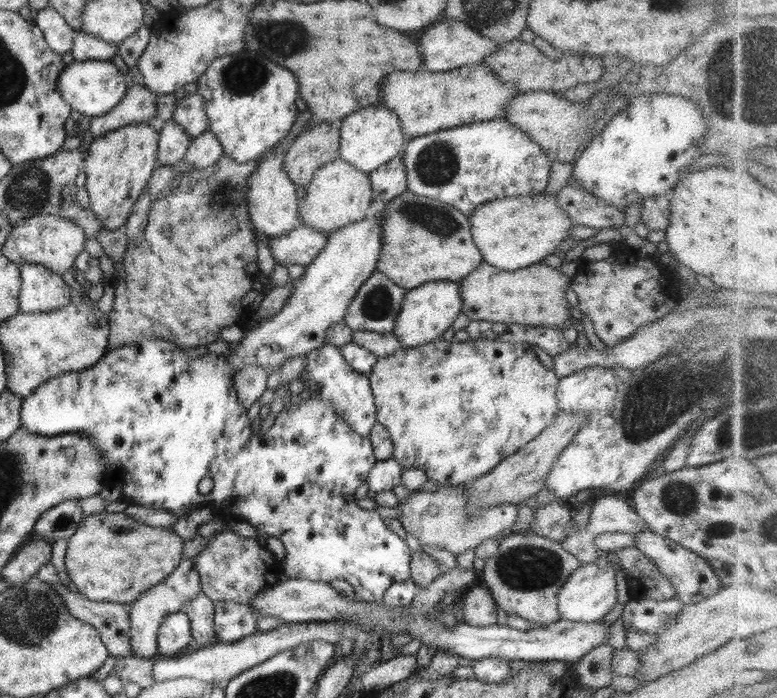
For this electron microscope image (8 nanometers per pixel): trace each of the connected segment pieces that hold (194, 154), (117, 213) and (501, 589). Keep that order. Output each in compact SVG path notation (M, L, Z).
M208 129L190 141L190 146L183 157L184 162L188 162L193 168L208 168L216 164L223 154L225 151L222 145Z
M136 123L119 127L94 138L84 159L89 206L102 221L103 228L116 230L126 224L134 203L147 188L158 154L158 127Z
M507 533L492 557L485 559L480 572L482 586L490 590L498 607L506 613L518 614L540 626L548 626L561 619L558 612L558 590L573 570L582 563L558 542L539 535Z

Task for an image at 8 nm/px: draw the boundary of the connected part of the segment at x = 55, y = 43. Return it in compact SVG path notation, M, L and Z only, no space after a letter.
M47 7L38 11L34 22L40 28L44 41L53 52L62 55L72 50L73 39L78 32L72 29L54 8Z

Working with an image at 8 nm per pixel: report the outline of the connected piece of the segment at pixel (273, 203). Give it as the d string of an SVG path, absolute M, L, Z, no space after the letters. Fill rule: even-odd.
M310 112L300 113L298 119L292 125L289 133L281 143L250 173L247 178L246 200L247 209L252 226L258 234L265 234L269 238L282 236L292 232L301 225L299 219L299 198L296 195L296 185L283 167L286 151L290 148L293 140L307 128L312 114Z

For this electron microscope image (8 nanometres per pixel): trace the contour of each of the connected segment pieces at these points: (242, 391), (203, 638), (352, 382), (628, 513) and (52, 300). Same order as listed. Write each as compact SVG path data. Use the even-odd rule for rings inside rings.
M253 364L235 372L233 376L234 392L244 410L248 410L266 392L269 374L270 371Z
M202 592L196 594L196 598L182 604L179 610L188 615L193 640L200 647L217 642L215 638L215 604Z
M328 342L311 350L306 355L306 364L299 378L305 383L306 390L311 390L312 397L329 400L336 414L343 418L350 428L353 428L359 435L368 437L371 428L378 423L373 390L367 375L352 369L339 350L340 347Z
M618 496L597 498L591 505L591 515L586 530L592 538L604 533L640 534L648 530L640 508L634 502L622 500Z
M41 264L19 265L19 312L50 312L68 306L75 294L60 274Z

